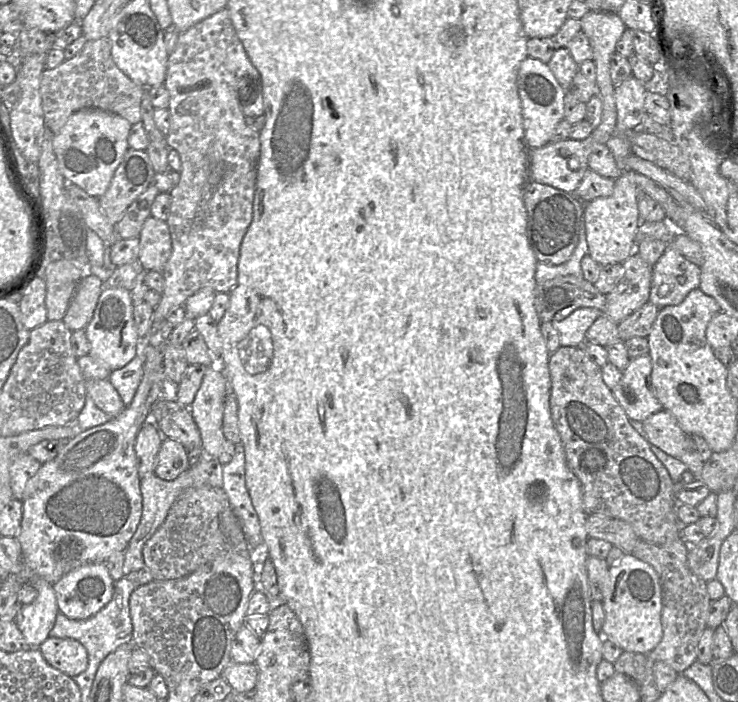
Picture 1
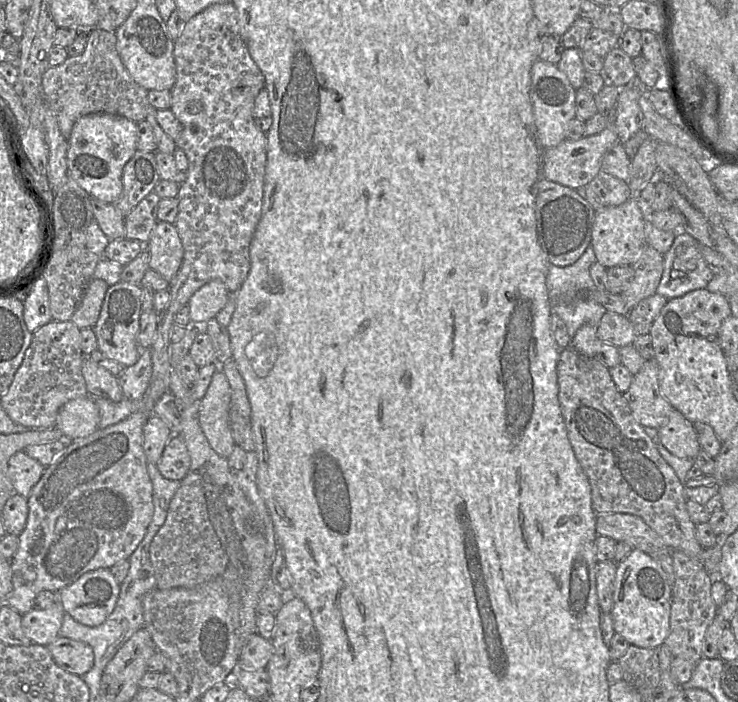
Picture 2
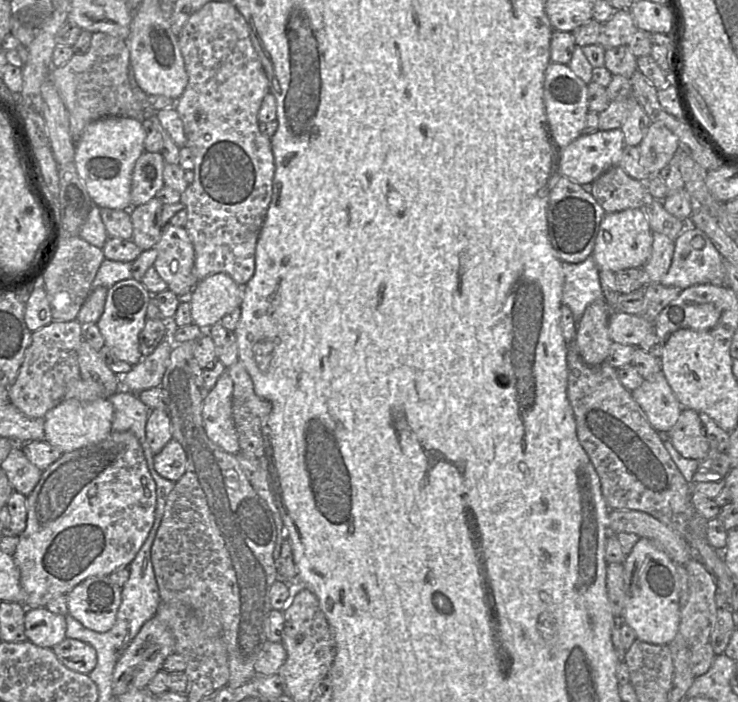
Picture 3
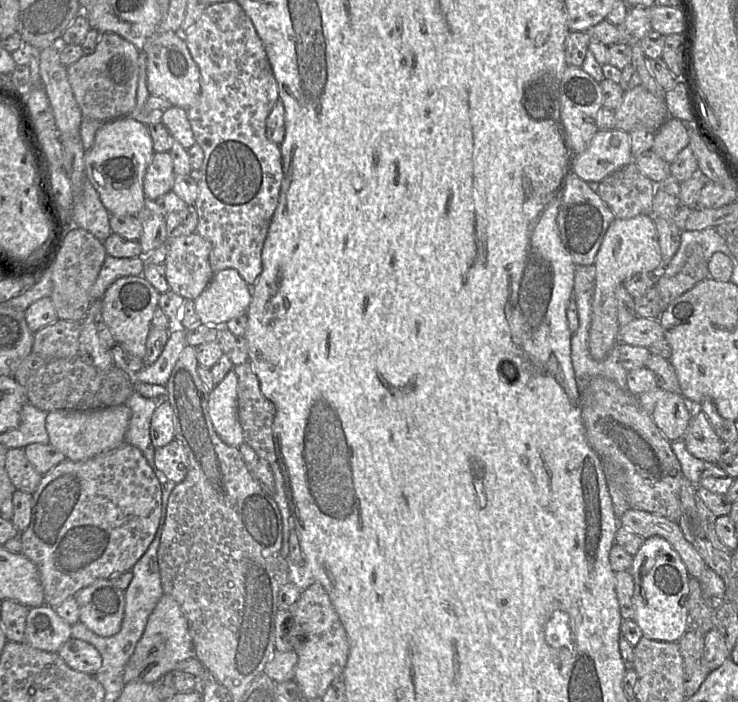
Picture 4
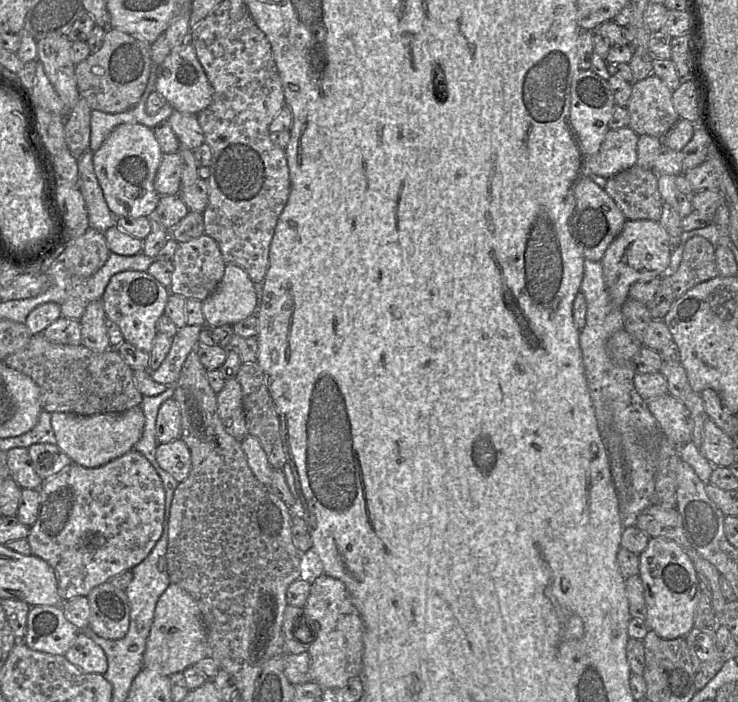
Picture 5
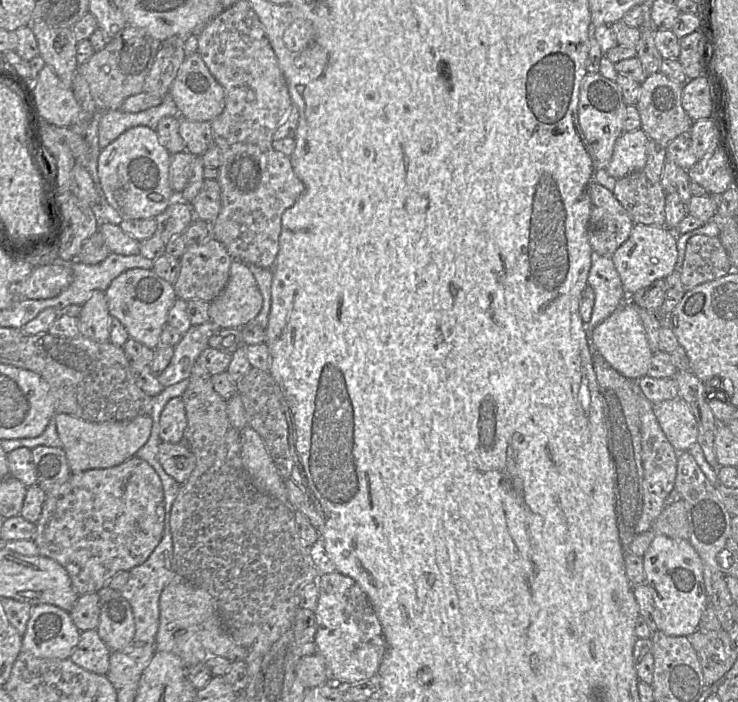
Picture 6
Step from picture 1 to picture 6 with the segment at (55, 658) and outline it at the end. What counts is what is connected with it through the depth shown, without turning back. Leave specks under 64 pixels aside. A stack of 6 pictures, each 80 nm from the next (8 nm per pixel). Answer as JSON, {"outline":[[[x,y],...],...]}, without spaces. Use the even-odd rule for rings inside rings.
{"outline":[[[87,630],[80,633],[79,642],[70,660],[87,671],[106,675],[109,670],[110,652],[96,630]]]}

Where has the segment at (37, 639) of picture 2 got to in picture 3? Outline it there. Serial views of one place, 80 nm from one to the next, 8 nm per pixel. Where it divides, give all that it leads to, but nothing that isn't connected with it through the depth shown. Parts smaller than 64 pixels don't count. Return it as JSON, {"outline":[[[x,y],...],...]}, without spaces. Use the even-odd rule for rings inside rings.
{"outline":[[[45,607],[27,609],[25,634],[29,642],[44,648],[53,648],[66,638],[65,616]]]}

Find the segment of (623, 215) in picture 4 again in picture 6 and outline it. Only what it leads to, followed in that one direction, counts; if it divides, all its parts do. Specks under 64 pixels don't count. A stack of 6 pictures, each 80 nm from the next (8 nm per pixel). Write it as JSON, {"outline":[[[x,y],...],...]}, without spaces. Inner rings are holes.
{"outline":[[[635,171],[624,177],[617,178],[612,192],[634,223],[665,226],[667,194],[660,182],[653,182],[642,171]]]}

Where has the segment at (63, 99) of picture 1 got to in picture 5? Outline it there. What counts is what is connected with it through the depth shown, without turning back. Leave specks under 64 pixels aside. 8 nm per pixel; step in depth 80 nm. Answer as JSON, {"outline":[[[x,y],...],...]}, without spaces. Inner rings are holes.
{"outline":[[[116,29],[105,31],[101,48],[90,54],[85,60],[75,66],[75,77],[79,96],[83,97],[92,110],[109,114],[126,112],[140,100],[146,89],[152,72],[151,46],[132,35]]]}

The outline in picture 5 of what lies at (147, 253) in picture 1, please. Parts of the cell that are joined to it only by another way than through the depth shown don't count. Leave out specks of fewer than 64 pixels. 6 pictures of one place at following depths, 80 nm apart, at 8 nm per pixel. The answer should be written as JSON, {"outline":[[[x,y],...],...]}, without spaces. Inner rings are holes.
{"outline":[[[206,234],[188,242],[179,243],[171,262],[174,270],[169,292],[199,301],[205,300],[215,291],[226,267],[218,244]]]}

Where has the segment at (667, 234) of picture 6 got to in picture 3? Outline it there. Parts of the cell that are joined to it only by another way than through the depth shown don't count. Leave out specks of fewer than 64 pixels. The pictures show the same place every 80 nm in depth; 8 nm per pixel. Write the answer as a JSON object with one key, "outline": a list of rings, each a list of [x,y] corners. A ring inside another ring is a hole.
{"outline":[[[643,208],[606,213],[600,223],[593,255],[599,270],[616,273],[627,268],[641,268],[652,253],[653,232]],[[605,299],[591,303],[577,323],[574,344],[583,361],[590,365],[602,364],[613,341],[608,334],[611,308]]]}

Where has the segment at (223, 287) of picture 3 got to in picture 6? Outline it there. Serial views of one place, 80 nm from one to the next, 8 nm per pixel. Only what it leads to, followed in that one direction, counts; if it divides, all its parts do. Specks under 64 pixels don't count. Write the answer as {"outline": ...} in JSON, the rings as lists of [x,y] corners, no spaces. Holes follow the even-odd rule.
{"outline":[[[232,261],[226,287],[209,304],[210,321],[220,328],[241,328],[255,319],[262,309],[263,298],[246,264]]]}

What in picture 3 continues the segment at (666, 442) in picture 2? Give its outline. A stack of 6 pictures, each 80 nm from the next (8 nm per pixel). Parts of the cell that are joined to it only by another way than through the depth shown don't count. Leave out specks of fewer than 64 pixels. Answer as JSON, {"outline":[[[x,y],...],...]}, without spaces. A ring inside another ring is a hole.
{"outline":[[[692,409],[682,410],[667,437],[684,458],[702,460],[711,450],[699,413]]]}

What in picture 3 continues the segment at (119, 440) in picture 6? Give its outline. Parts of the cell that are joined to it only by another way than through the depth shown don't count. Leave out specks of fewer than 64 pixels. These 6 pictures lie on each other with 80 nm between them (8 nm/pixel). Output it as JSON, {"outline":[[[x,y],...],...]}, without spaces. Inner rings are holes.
{"outline":[[[77,399],[63,401],[44,417],[45,441],[62,452],[71,452],[105,440],[112,432],[114,407],[108,399],[84,402]]]}

